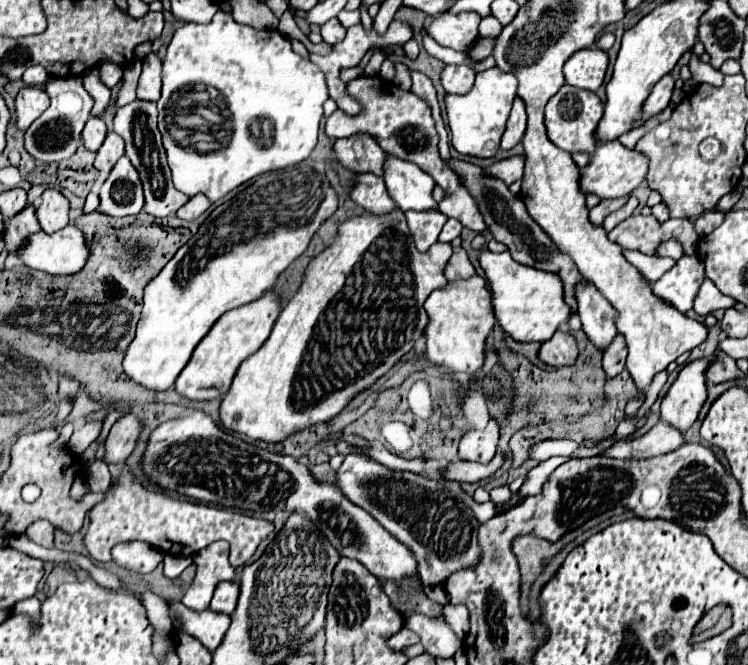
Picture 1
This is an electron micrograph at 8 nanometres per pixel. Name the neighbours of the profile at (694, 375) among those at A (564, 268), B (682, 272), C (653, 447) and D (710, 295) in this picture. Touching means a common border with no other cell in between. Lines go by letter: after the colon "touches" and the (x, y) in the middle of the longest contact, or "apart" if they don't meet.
A: apart
B: apart
C: touches (672, 425)
D: apart

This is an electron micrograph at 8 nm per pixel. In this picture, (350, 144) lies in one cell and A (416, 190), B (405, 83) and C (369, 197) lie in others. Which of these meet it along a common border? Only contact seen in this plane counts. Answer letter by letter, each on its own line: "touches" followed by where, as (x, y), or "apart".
A: touches (384, 164)
B: apart
C: touches (370, 173)

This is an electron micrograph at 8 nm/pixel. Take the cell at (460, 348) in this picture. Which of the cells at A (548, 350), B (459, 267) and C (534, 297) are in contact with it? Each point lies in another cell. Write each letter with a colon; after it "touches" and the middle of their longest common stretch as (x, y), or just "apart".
A: apart
B: touches (461, 278)
C: touches (490, 301)

